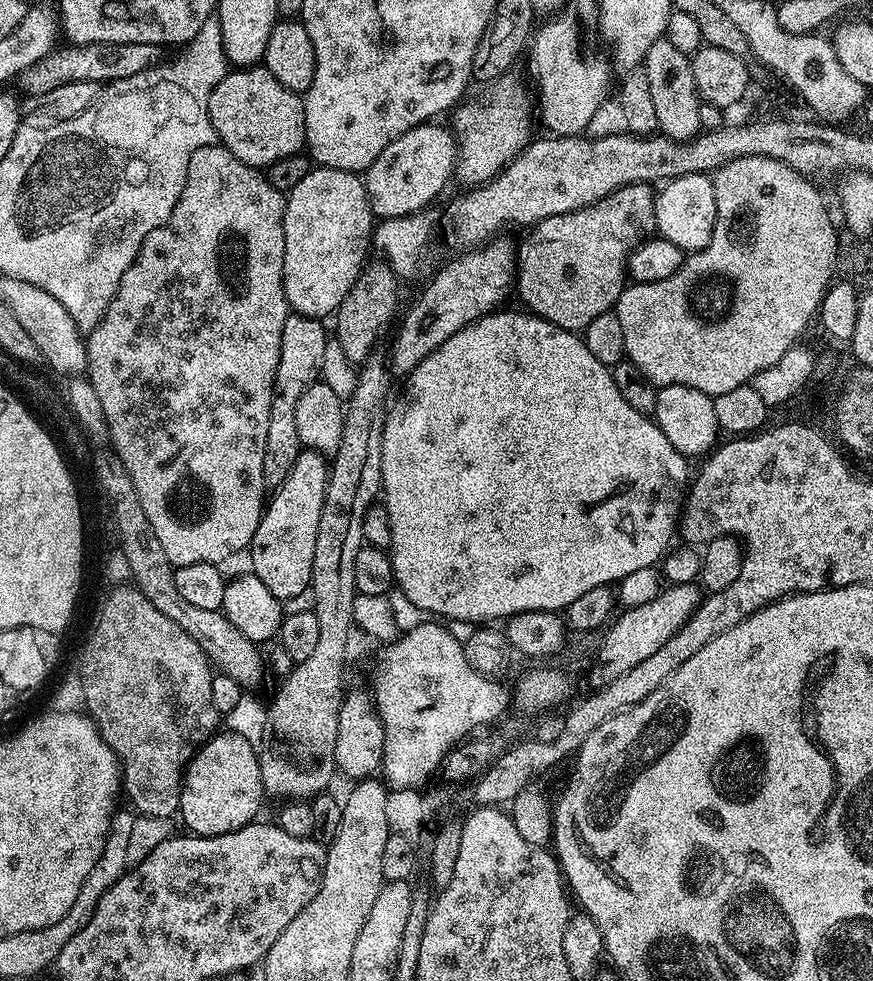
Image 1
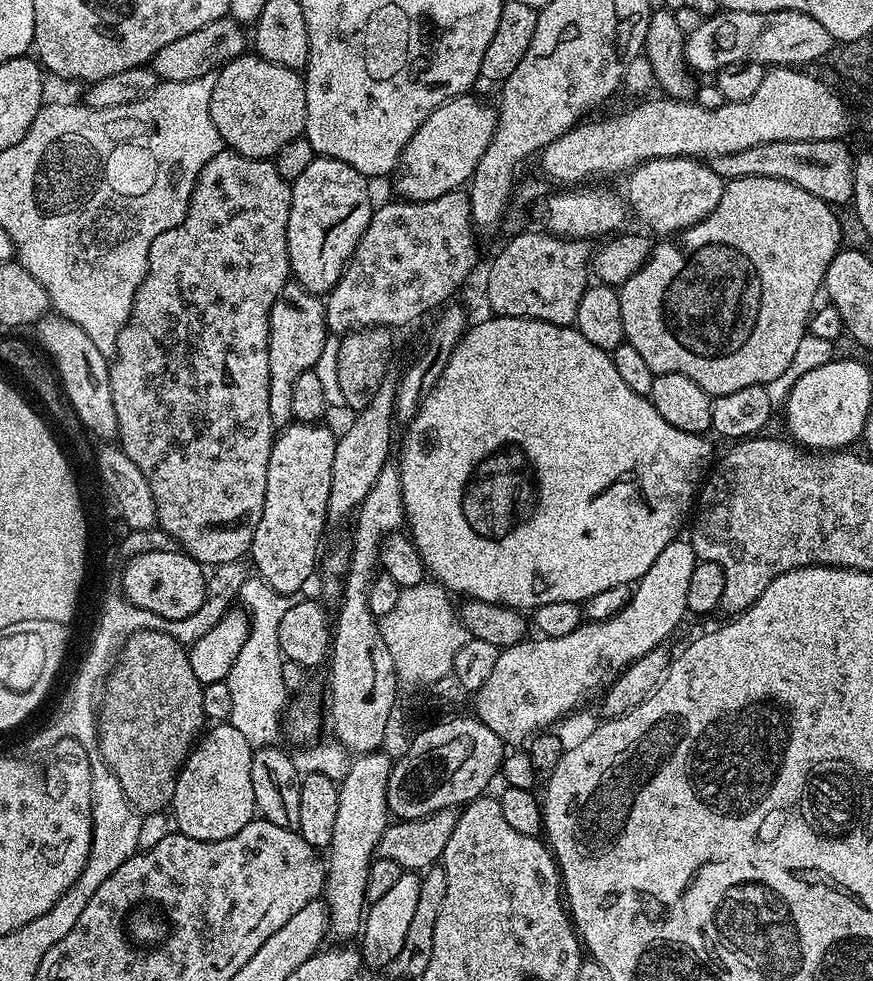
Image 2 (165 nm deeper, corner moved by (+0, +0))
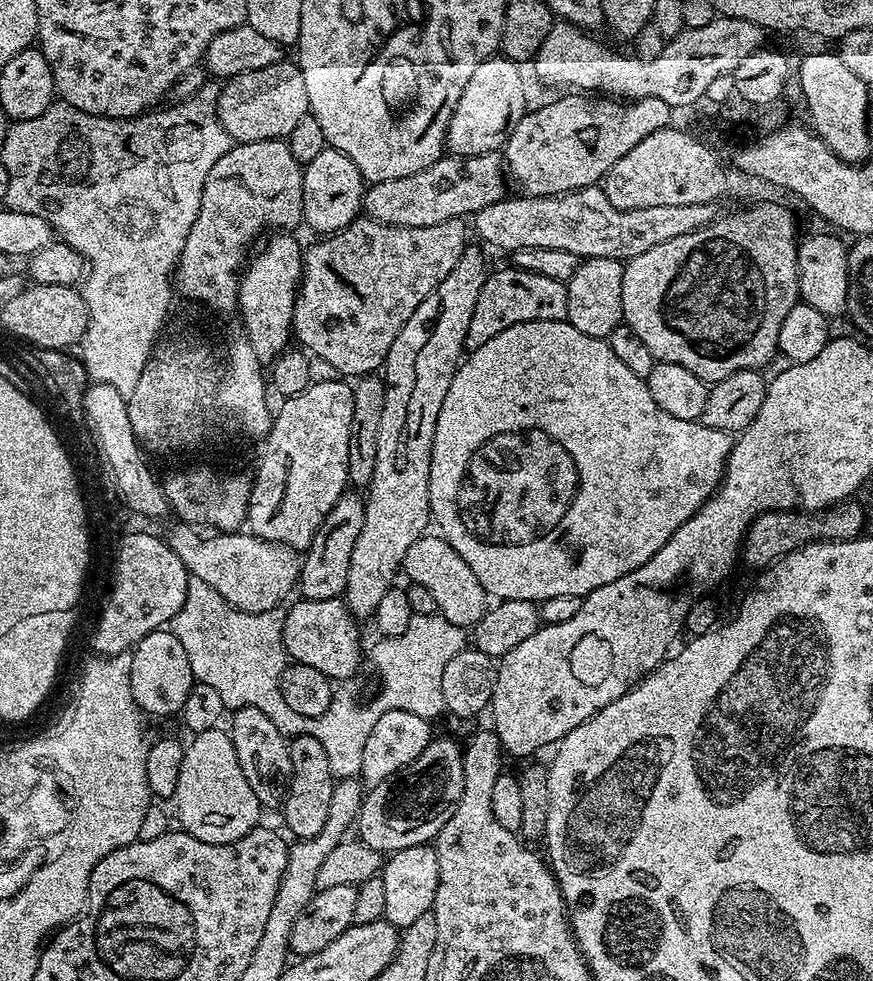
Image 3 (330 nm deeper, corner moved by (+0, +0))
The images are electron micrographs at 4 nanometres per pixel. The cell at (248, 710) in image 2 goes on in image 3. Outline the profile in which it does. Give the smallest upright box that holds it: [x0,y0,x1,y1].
[170,577,469,780]

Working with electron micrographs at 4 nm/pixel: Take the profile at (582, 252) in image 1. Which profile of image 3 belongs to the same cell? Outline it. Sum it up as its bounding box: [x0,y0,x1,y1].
[464,266,568,349]

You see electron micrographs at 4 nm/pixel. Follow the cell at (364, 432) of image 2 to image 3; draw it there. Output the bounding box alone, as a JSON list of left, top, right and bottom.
[298,490,365,600]

